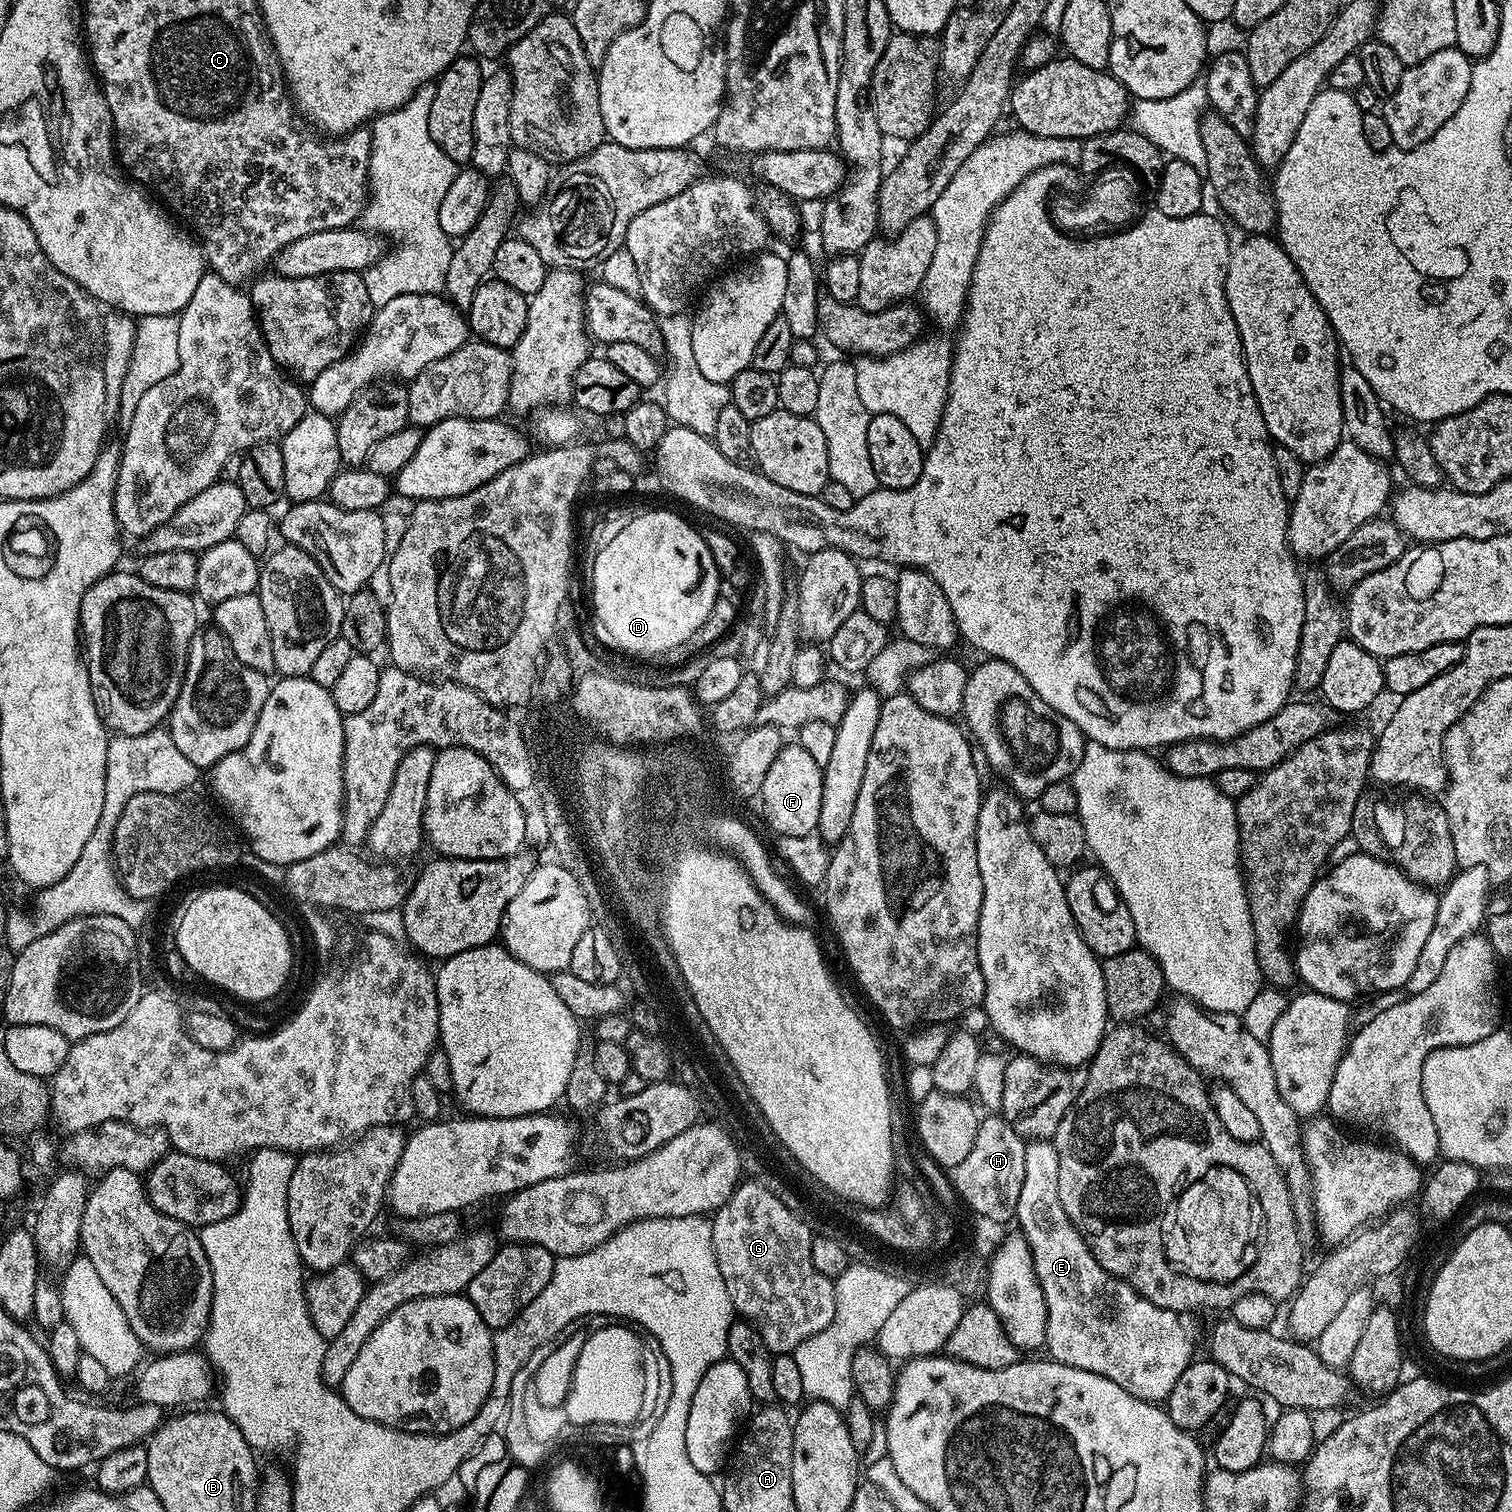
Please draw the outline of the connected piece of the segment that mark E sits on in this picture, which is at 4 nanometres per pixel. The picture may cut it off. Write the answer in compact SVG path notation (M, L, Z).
M1034 1140L1024 1145L1022 1192L1014 1224L1032 1252L1032 1265L1046 1308L1044 1348L1051 1359L1118 1382L1143 1400L1167 1401L1174 1382L1193 1359L1188 1332L1177 1313L1154 1306L1125 1280L1111 1276L1094 1258L1078 1230L1066 1218L1058 1198L1055 1143Z

